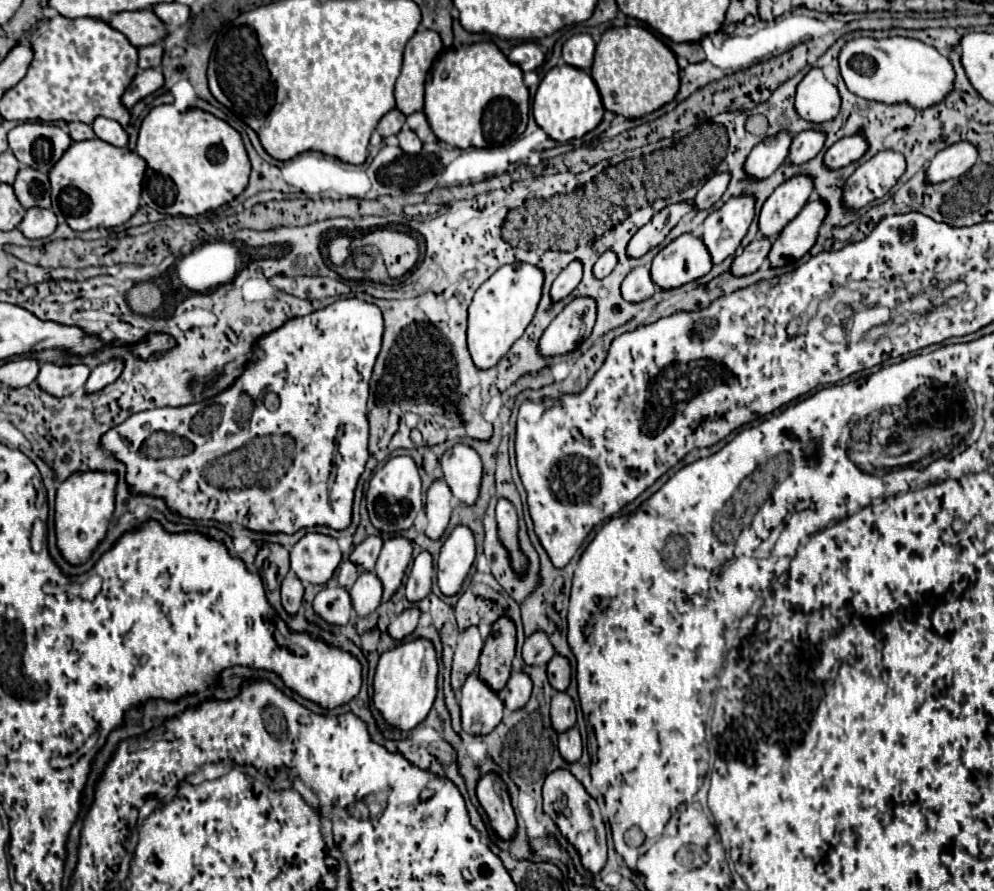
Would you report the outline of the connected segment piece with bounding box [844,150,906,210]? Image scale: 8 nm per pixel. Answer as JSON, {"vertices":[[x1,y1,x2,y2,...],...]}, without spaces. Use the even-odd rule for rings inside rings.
{"vertices":[[878,152,868,162,860,164,848,178,844,190,844,204,850,208,862,208,868,202,882,198,904,174,906,160,900,152]]}

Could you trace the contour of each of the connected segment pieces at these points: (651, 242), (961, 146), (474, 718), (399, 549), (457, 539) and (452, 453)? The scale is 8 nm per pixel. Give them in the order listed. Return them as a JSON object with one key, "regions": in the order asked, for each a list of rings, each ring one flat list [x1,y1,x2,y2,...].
{"regions":[[[682,200,676,204,664,206,644,228,640,228,632,236,632,240,628,244,628,256,640,258,650,248,658,246,668,236,668,232,680,222,680,218,684,214,688,214,690,210,694,210,694,202,690,202,690,200]],[[956,142,934,156,932,164,926,170,926,178,936,184,936,182,962,176,968,168,976,164,976,160,978,160,978,152,974,144]],[[472,672,464,686,460,688,460,708,462,708,462,728,468,734,488,734,500,724,504,702,492,688,480,684,480,676]],[[390,536,384,542,380,558,378,558,378,564,374,568,376,576,384,584,382,602,386,602,396,592,396,588,400,586,402,576,404,576,404,572,406,572,406,568,410,564,410,560,412,560,412,544,410,544,408,538]],[[458,524,442,544,440,556,436,562,438,586,442,594,450,596,460,590,466,574,470,572,474,556,476,556,476,548,474,548,472,530,464,524]],[[456,444,442,456,442,472,452,494,464,504,474,504,478,498,482,460,468,444]]]}

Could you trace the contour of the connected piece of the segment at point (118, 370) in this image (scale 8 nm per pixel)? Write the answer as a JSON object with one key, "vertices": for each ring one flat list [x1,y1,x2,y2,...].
{"vertices":[[112,358,112,360,104,362,104,364,98,364,92,370,92,374,90,374,88,382,86,382,86,392,98,392,104,386,112,384,122,374,122,370,124,370,124,360,122,358]]}

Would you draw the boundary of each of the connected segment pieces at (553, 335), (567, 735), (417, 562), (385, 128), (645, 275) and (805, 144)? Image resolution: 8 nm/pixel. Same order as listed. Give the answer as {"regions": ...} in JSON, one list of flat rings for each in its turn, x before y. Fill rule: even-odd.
{"regions":[[[578,296,552,320,540,338,542,356,558,356,574,350,590,336,596,320,596,302,590,296]],[[570,728,568,732,562,732,560,734,558,750,560,750,560,754,568,762,576,762,580,758,580,754,582,754,582,738,580,738,578,728]],[[424,550,414,558,412,570,410,570,408,580,406,580,406,598,410,602,418,602,430,594,432,572,434,572,432,554,428,550]],[[390,110,378,124,378,132,382,134,382,138,388,138,390,134,398,134,400,128,404,126,406,122,406,116,400,112,400,110]],[[646,266,634,268,622,282,622,296,628,302,640,302,654,294,656,284,652,284,650,270]],[[804,130,792,138,790,146,790,162,792,164,804,164,812,160,824,146,826,132,822,130]]]}

